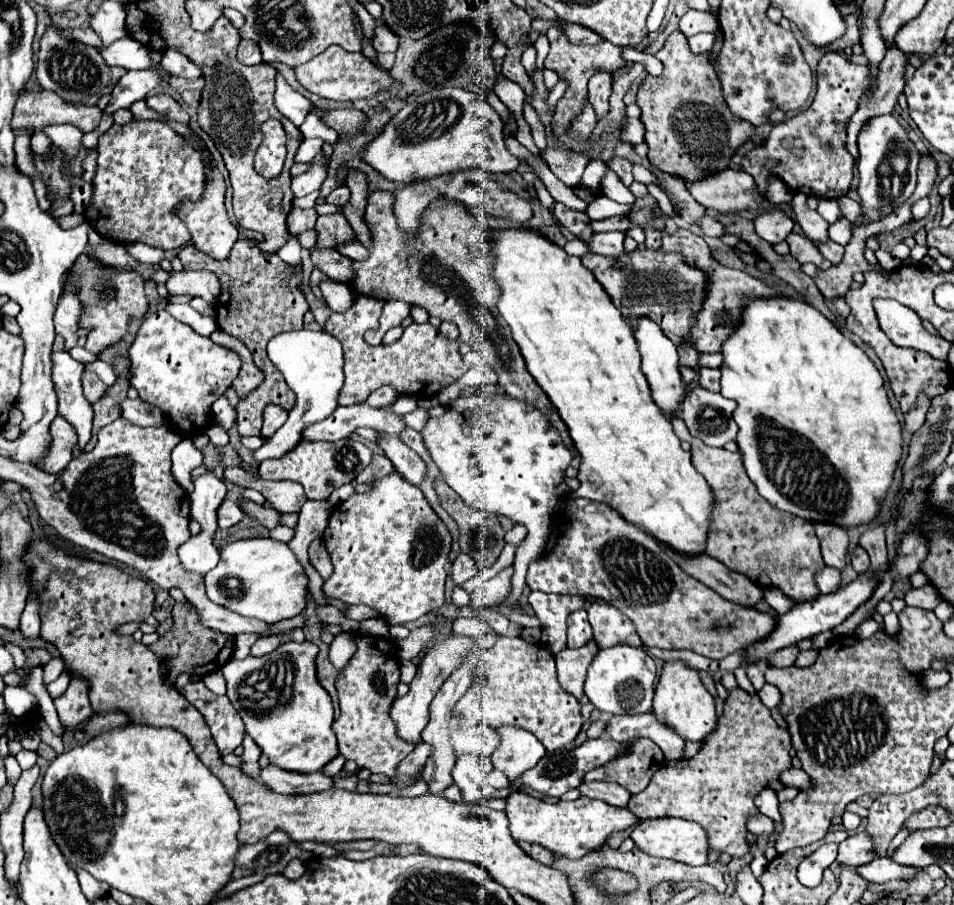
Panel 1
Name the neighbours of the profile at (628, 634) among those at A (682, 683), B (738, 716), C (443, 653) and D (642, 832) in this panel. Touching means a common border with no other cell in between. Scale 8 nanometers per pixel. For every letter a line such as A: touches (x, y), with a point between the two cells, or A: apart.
A: apart
B: apart
C: apart
D: apart

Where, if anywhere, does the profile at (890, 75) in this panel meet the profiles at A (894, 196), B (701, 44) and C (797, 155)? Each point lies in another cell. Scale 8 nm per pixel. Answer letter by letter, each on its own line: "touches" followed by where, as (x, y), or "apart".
A: touches (861, 128)
B: apart
C: touches (846, 131)

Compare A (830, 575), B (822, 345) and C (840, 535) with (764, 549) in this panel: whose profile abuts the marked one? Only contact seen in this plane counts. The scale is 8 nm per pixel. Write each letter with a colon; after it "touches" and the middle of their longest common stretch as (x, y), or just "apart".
A: touches (815, 579)
B: touches (763, 496)
C: touches (819, 543)

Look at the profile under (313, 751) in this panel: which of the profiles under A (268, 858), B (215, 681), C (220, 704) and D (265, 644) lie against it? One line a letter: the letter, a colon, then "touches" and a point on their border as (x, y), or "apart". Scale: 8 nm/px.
A: apart
B: touches (225, 681)
C: touches (237, 711)
D: touches (267, 652)

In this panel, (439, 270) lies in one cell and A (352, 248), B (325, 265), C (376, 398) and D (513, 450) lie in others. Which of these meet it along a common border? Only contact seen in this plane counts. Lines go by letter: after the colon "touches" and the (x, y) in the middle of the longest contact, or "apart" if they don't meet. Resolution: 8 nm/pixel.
A: touches (363, 258)
B: touches (352, 271)
C: apart
D: touches (545, 417)

